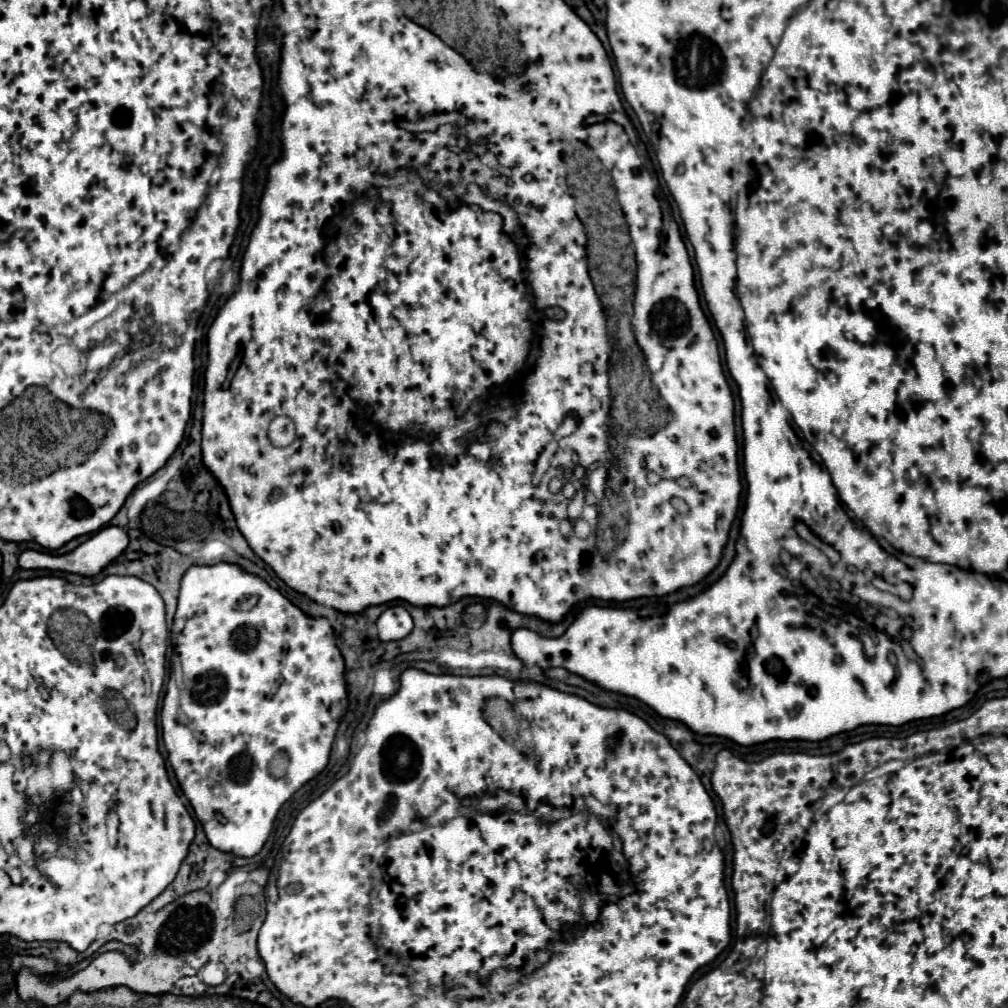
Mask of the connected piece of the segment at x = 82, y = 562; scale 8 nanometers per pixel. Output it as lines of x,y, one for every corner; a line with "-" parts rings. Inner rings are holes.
104,526
102,530
98,530
92,538
88,538
84,544
80,544
74,552
64,554
64,556
50,556
44,552
36,552
36,550
26,550
20,554
20,568
24,570
60,570
60,572
72,572
72,574
80,574
80,576
96,576
100,574
112,560
116,560
128,546
128,534
118,528
118,526

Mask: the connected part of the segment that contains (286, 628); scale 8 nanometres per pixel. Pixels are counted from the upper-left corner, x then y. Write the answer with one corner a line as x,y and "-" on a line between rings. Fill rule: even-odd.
220,562
212,566
192,566
182,578
180,594
178,594
178,610
174,618
176,618
174,628
172,628
174,652
170,659
169,679
165,687
162,714
160,714
162,739
168,752
167,762
174,770
184,796
190,800
196,818
202,822
210,844
222,852
232,852
236,856
250,858
250,856
256,856
262,850
264,842
268,840
280,806
308,780
318,776
328,764
330,746
332,746
338,722
348,706
346,682
344,682
344,660
336,646
332,626
328,624
326,618
306,616
300,608
296,608
290,600
286,600
278,590
270,588
262,578
244,572
236,564

